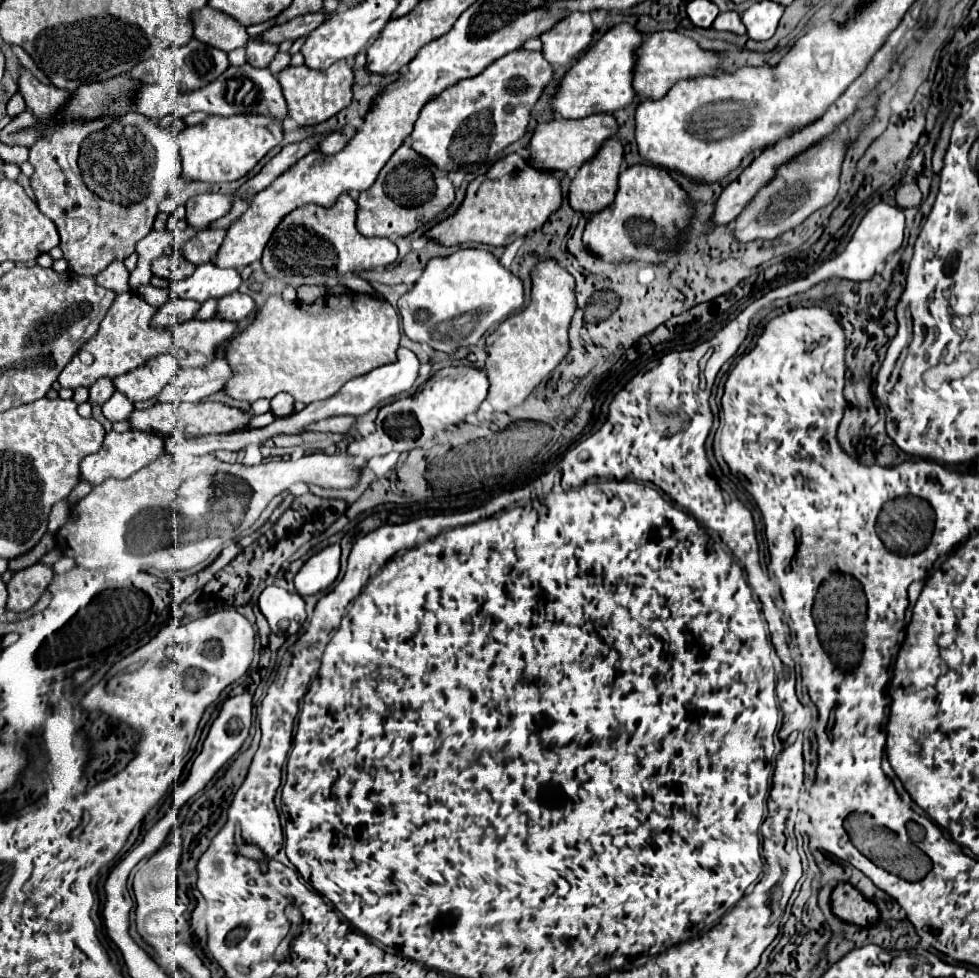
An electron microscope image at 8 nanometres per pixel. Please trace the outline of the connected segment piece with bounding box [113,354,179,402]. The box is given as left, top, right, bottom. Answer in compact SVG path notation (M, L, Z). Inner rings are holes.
M165 354L153 358L153 362L141 366L139 370L131 370L131 374L115 378L113 384L117 392L125 394L131 402L151 400L161 394L161 390L171 382L177 370L179 370L177 360L171 358L171 354Z

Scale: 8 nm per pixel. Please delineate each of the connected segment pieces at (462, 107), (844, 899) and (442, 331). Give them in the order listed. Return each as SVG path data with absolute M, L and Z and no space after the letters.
M515 50L495 60L481 74L459 80L455 86L449 86L429 100L407 142L441 172L463 170L481 176L493 166L499 152L527 134L529 114L551 82L553 68L543 58L543 52Z
M847 882L835 886L831 894L831 906L833 906L833 914L849 924L873 926L879 918L877 906L871 900L863 898L863 894L859 894L859 890L855 890Z
M461 248L451 256L445 258L433 258L423 276L417 280L417 284L399 298L399 314L403 320L405 334L415 342L425 342L435 350L453 354L457 348L473 346L477 340L491 328L507 320L513 312L521 310L525 304L525 290L523 282L511 274L495 254L483 248Z

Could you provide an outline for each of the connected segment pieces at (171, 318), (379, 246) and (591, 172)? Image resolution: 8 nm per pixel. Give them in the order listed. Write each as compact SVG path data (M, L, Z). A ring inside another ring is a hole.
M169 300L165 306L159 308L159 314L155 314L155 324L175 326L179 322L187 322L195 318L199 308L201 308L201 302L195 302L195 300Z
M341 194L331 208L303 206L287 214L275 228L269 244L265 246L261 268L267 276L277 278L289 286L339 284L347 272L371 270L375 266L389 266L397 260L397 246L387 238L367 238L355 228L355 200Z
M619 138L607 140L601 146L601 150L577 170L575 178L571 180L571 186L569 186L569 204L571 204L571 208L585 214L585 216L597 214L599 210L607 208L613 202L615 192L617 192L621 162L623 162L623 146L621 146Z

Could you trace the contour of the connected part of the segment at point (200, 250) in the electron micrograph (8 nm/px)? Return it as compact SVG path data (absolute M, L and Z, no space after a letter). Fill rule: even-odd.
M203 230L201 234L197 234L195 238L191 238L183 250L179 248L179 252L183 252L183 258L193 262L195 266L209 262L217 256L223 240L225 240L225 230Z

